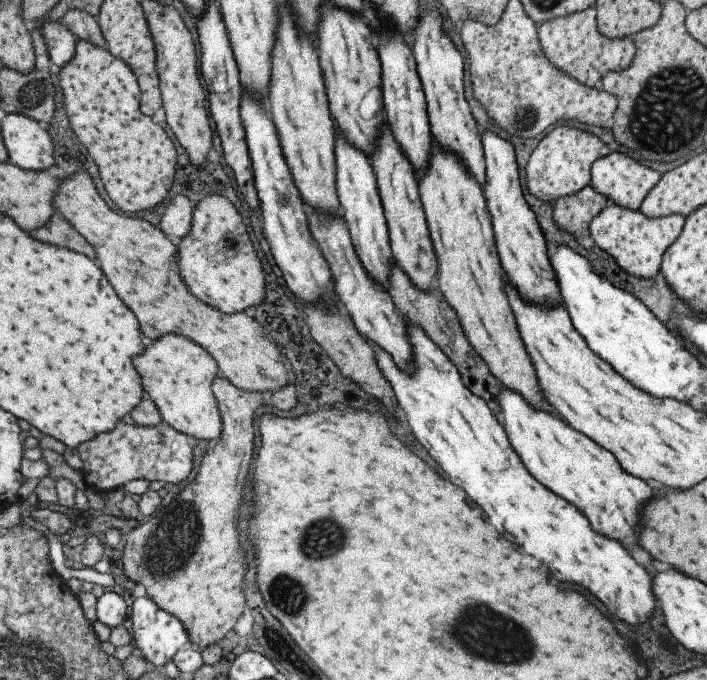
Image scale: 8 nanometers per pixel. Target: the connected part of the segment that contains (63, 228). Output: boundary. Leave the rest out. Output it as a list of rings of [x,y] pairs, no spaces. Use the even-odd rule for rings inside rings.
[[[54,212],[43,226],[29,232],[29,236],[33,236],[35,240],[41,240],[41,242],[68,248],[95,262],[93,247],[57,212]]]

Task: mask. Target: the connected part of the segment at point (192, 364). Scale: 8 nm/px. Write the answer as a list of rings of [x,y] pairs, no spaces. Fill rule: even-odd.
[[[169,333],[133,356],[133,368],[138,372],[142,390],[157,407],[163,421],[191,441],[207,439],[213,442],[220,435],[220,414],[210,389],[211,381],[219,376],[213,357],[198,344],[184,336]]]

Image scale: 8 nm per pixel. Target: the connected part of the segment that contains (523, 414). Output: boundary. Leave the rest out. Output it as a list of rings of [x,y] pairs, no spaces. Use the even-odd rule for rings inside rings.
[[[501,390],[499,410],[503,414],[503,430],[511,448],[517,452],[527,472],[557,496],[569,500],[589,521],[590,527],[601,536],[616,540],[621,546],[639,546],[639,510],[653,496],[649,486],[623,472],[617,460],[595,442],[575,432],[559,418],[547,412],[533,410],[519,394]]]

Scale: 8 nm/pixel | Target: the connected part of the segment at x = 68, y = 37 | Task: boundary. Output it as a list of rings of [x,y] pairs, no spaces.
[[[45,21],[40,28],[50,62],[59,68],[73,56],[76,38],[61,22]]]

